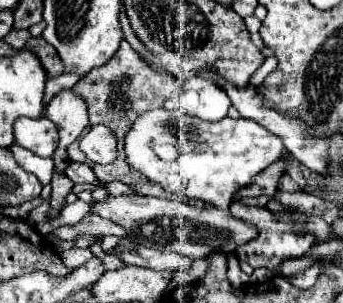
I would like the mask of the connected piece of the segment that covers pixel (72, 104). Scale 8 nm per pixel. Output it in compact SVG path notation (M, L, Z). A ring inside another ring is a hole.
M64 90L48 104L44 116L56 124L58 128L58 148L54 150L54 170L62 172L68 166L66 148L80 136L80 132L88 126L86 102L76 96L72 90Z

